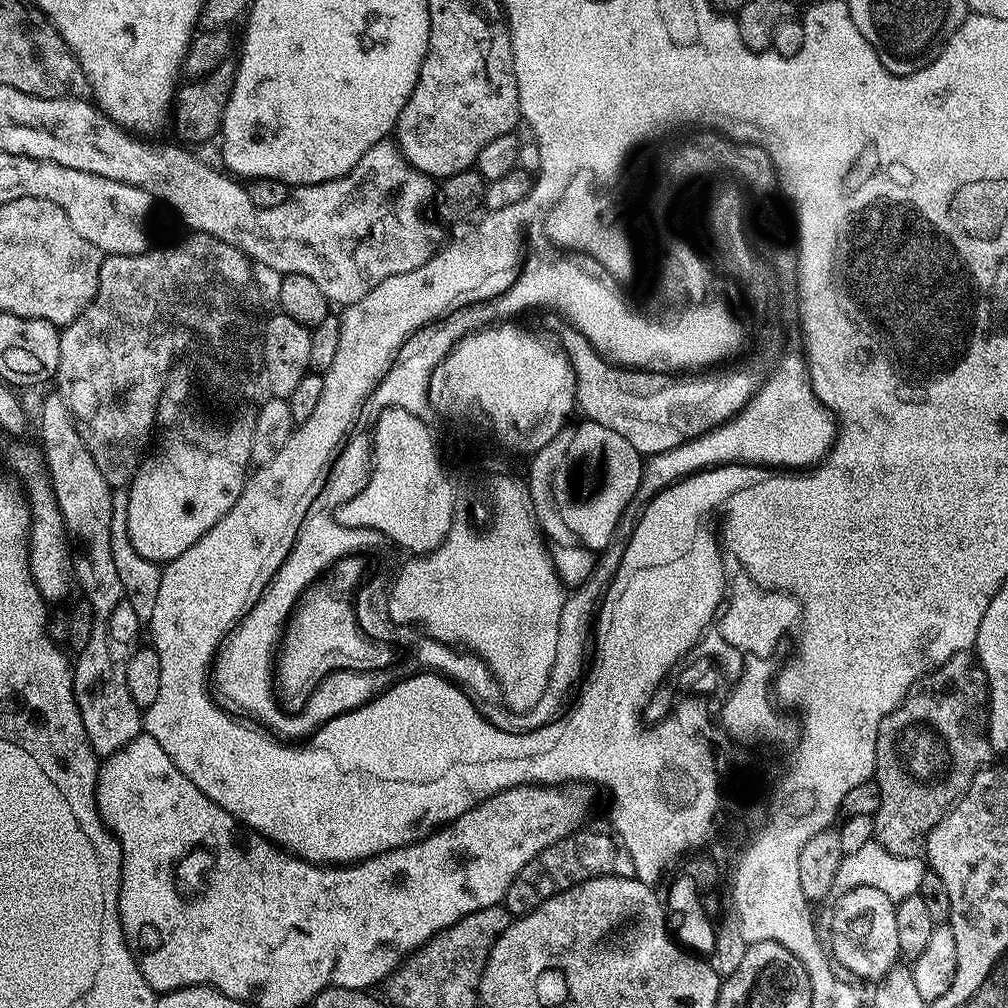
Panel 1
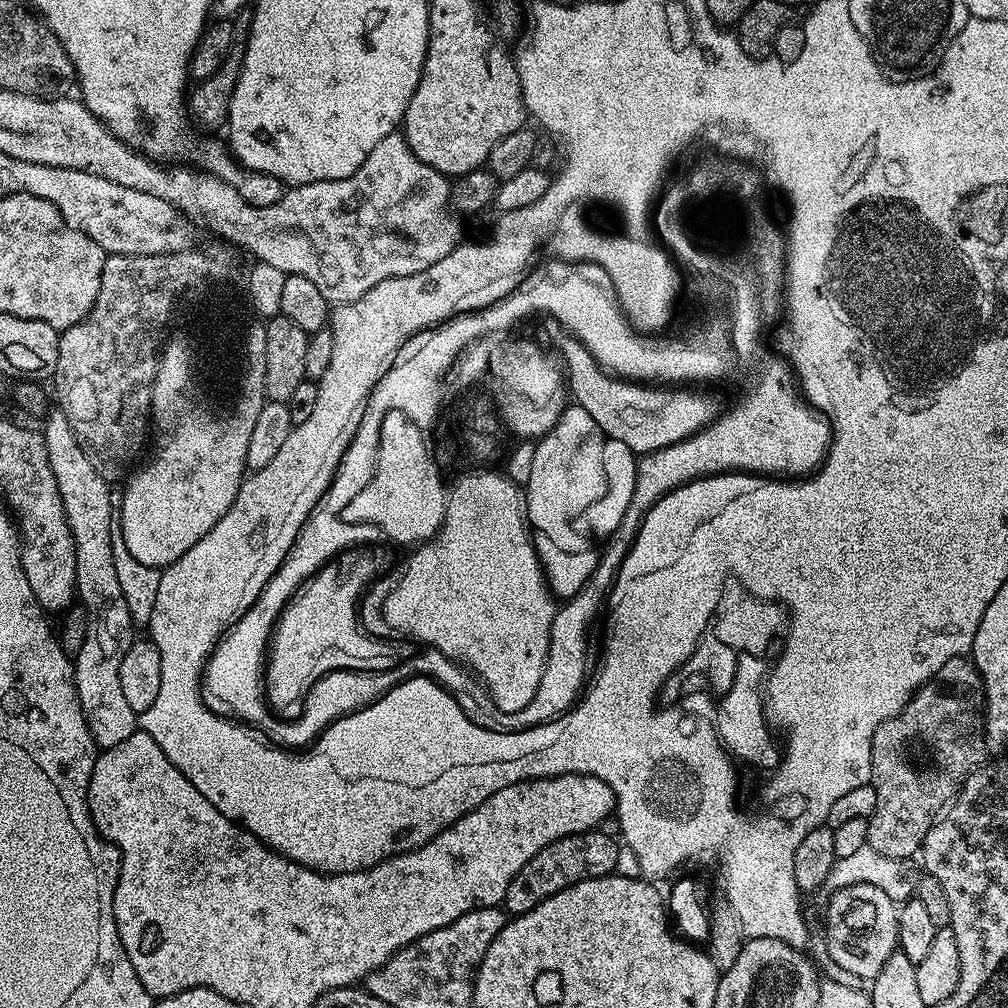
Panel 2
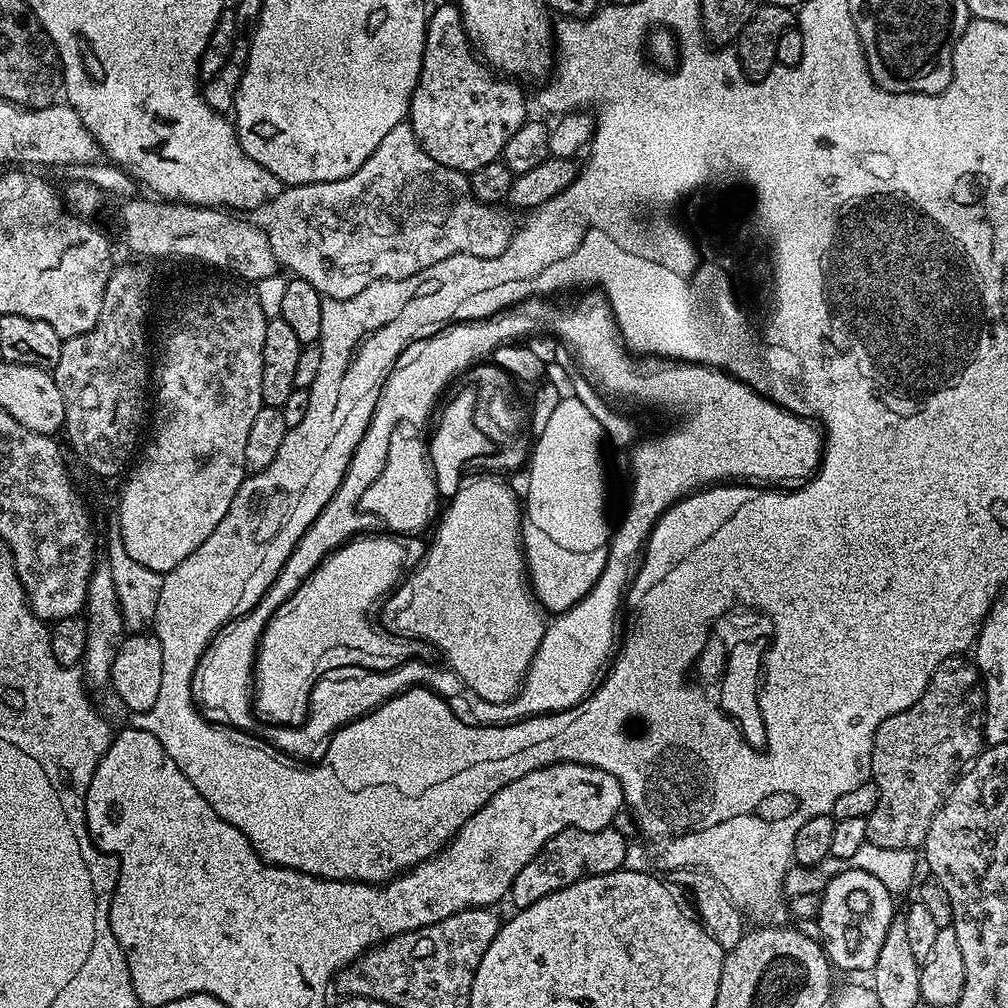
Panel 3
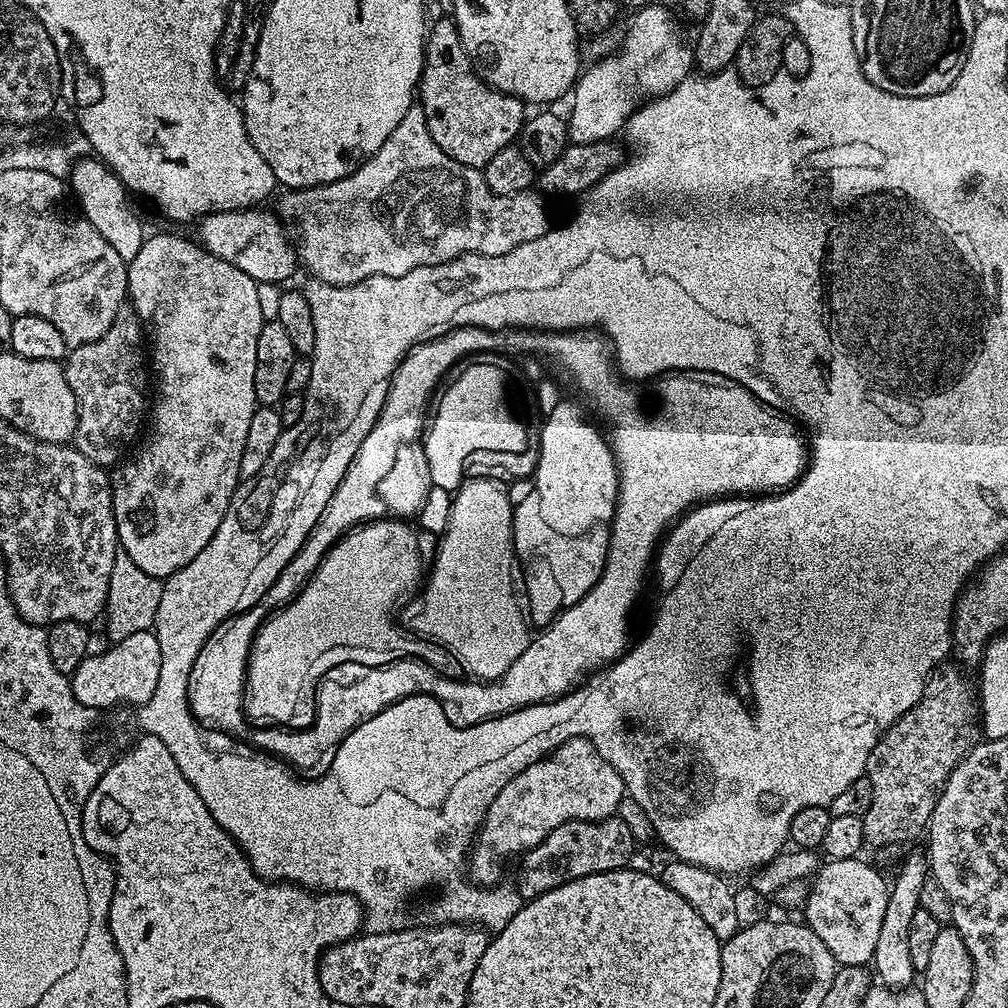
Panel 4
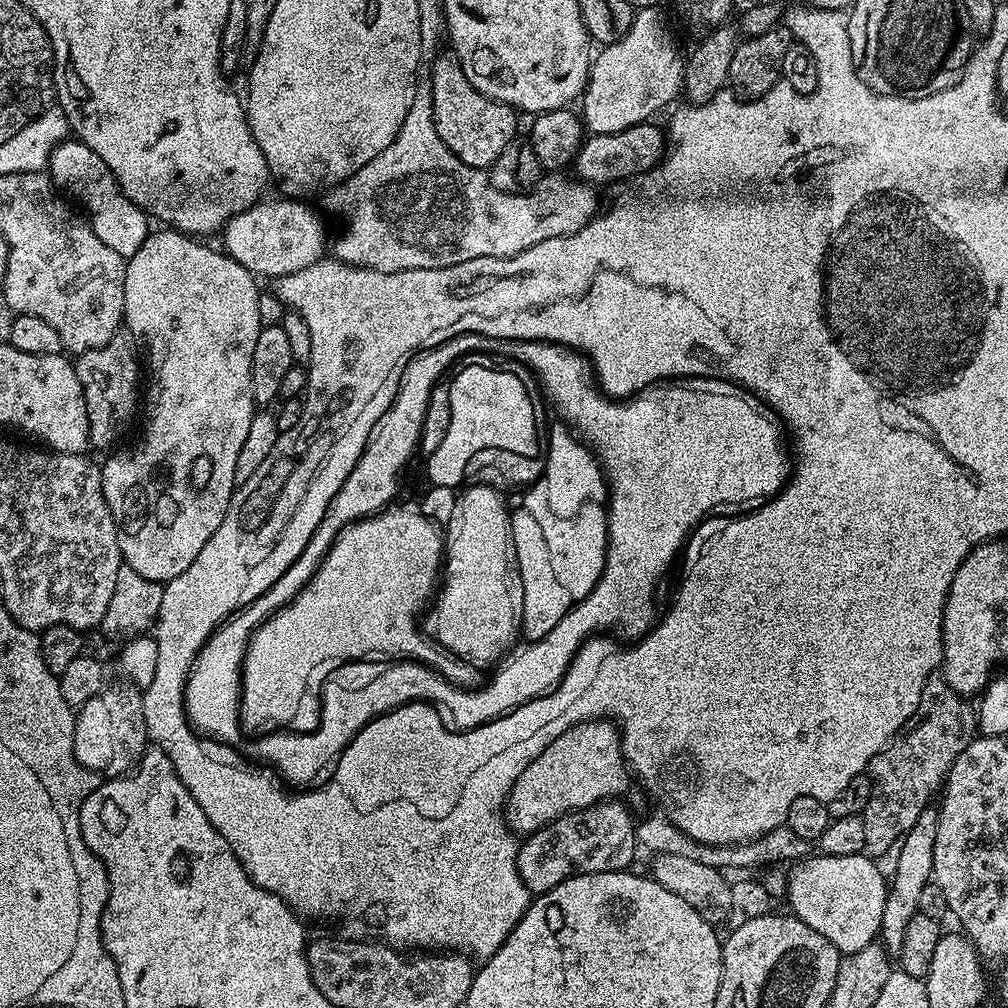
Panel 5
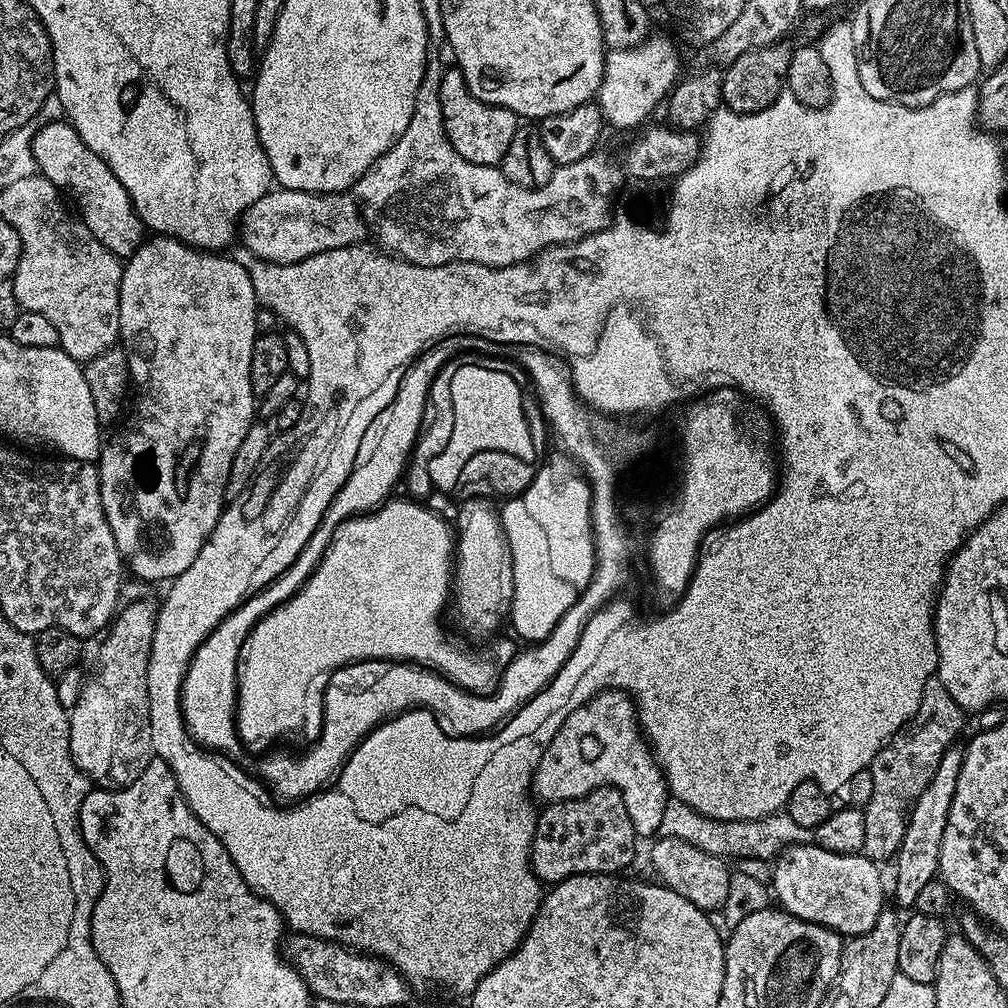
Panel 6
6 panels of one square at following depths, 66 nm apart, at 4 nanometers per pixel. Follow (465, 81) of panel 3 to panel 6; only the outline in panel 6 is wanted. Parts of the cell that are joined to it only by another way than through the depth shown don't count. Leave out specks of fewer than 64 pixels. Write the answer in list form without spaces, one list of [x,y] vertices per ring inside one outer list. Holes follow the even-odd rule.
[[[455,66],[449,67],[442,74],[440,97],[442,98],[442,122],[450,146],[454,146],[454,150],[458,150],[458,154],[462,154],[466,162],[499,165],[518,127],[516,113],[474,98],[474,94],[468,92],[463,74]]]

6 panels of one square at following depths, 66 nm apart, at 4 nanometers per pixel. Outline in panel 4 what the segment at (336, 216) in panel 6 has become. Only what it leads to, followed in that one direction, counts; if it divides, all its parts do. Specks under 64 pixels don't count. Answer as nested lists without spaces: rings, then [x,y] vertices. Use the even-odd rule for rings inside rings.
[[[263,207],[241,208],[235,212],[213,212],[199,221],[199,243],[210,254],[238,266],[242,274],[250,274],[257,284],[279,285],[288,280],[298,269],[298,252],[288,241],[289,229],[275,211],[263,212]]]

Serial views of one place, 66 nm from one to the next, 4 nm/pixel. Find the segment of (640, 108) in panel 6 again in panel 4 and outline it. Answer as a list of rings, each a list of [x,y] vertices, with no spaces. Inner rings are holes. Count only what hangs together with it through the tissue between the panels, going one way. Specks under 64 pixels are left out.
[[[652,2],[633,16],[618,54],[594,63],[577,77],[570,118],[566,120],[568,139],[573,144],[613,139],[637,108],[676,89],[693,73],[695,51],[689,41],[687,44],[675,16],[666,7]]]

